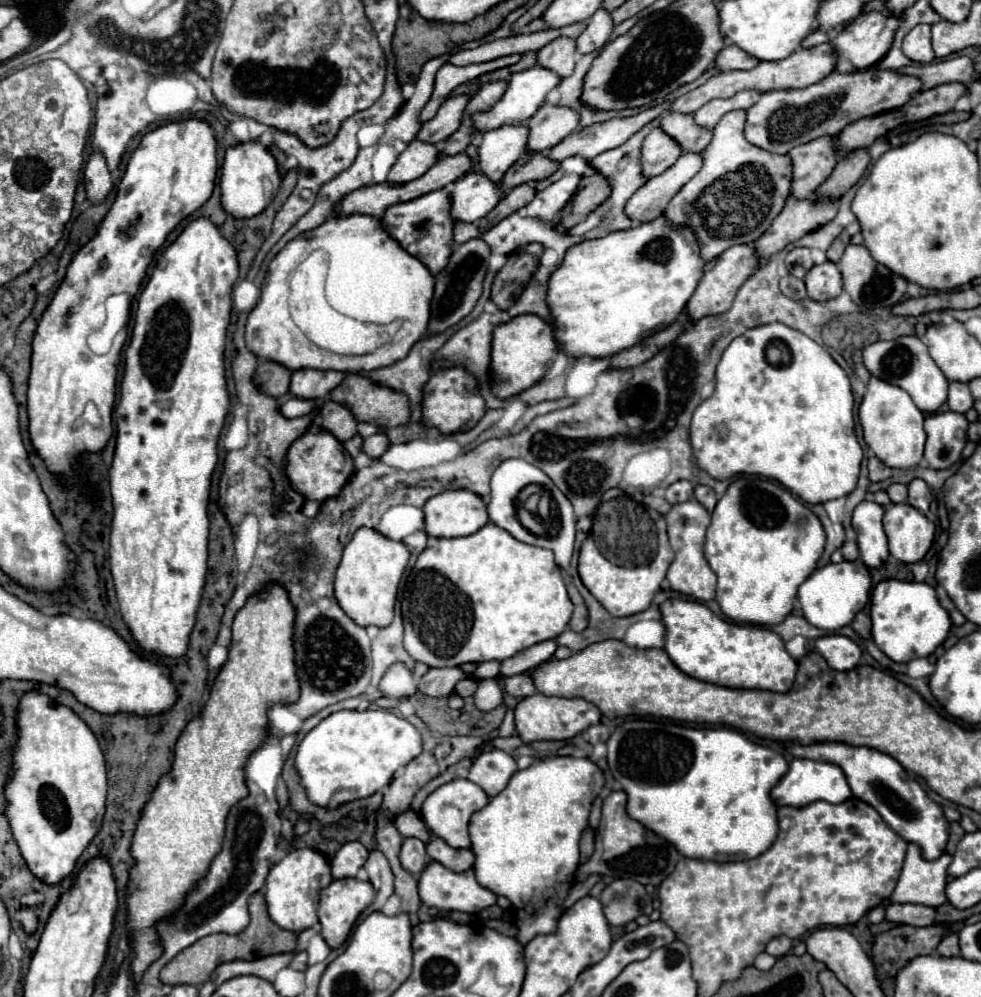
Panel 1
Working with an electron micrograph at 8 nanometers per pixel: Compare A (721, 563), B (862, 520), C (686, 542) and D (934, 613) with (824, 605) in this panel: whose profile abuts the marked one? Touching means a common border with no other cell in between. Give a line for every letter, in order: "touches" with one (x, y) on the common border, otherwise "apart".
A: touches (801, 584)
B: touches (864, 563)
C: apart
D: touches (870, 594)

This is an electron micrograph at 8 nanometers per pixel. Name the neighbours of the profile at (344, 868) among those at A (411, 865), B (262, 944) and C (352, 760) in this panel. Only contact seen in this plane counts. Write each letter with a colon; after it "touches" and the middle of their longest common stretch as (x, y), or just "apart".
A: apart
B: apart
C: apart

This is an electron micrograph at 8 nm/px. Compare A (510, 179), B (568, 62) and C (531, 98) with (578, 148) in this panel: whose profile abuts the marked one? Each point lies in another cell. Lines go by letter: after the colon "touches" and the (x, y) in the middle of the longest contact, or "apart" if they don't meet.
A: touches (551, 157)
B: apart
C: apart

